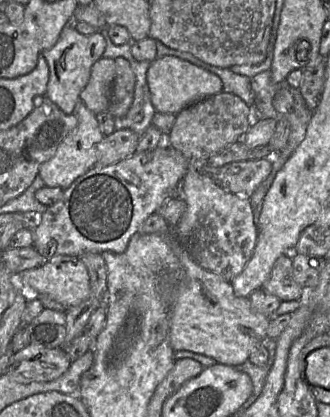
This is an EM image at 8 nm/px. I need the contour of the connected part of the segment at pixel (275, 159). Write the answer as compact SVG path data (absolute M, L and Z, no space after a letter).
M270 70L260 72L250 79L250 86L252 93L254 95L254 102L251 106L251 111L256 118L271 118L276 121L285 120L289 123L290 134L287 141L286 147L279 153L275 153L271 158L261 158L270 159L272 163L272 170L269 176L257 187L257 189L249 196L249 201L253 210L254 218L258 220L261 212L263 199L270 188L276 173L282 168L287 159L291 156L293 151L298 147L298 145L304 140L308 124L313 116L313 111L310 110L304 98L302 97L300 90L291 87L286 79L280 83L274 83L271 80Z

